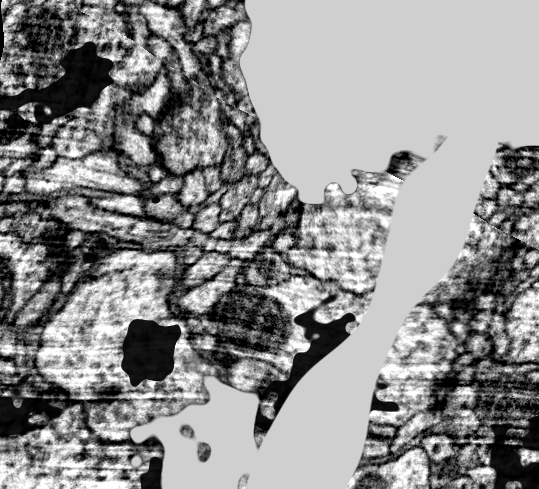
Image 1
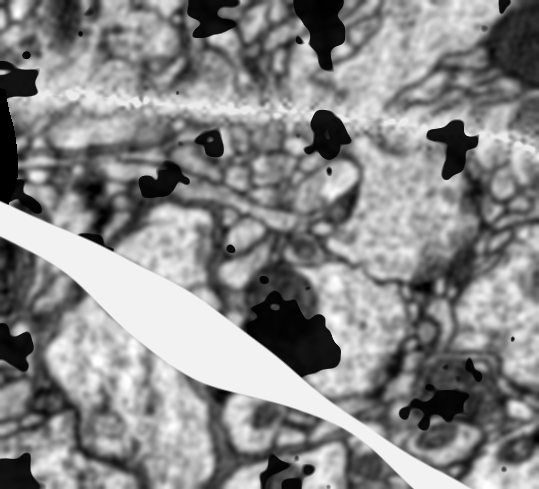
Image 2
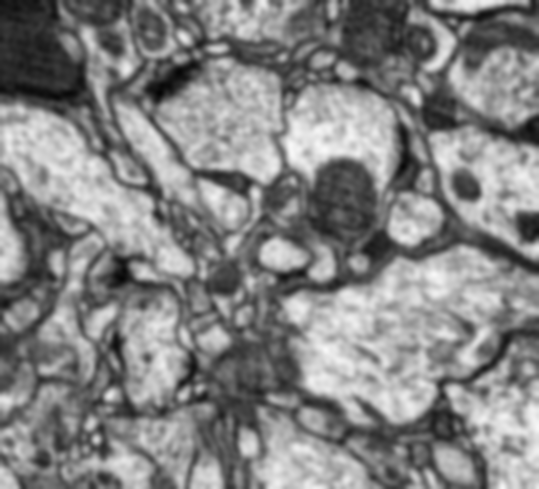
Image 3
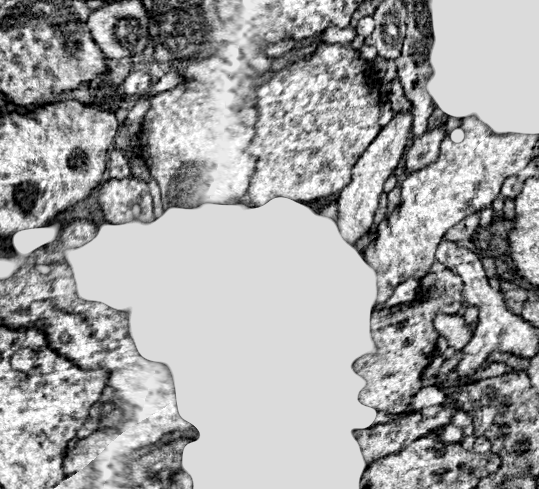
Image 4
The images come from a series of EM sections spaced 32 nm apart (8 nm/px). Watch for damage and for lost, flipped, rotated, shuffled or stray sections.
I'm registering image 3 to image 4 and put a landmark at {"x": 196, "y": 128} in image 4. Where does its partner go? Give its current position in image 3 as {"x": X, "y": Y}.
{"x": 353, "y": 127}

